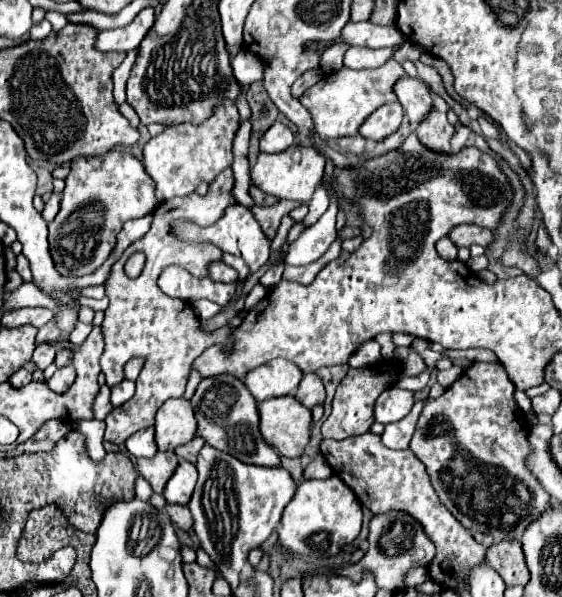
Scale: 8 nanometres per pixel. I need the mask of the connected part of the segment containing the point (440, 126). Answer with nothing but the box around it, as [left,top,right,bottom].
[417,110,453,154]

